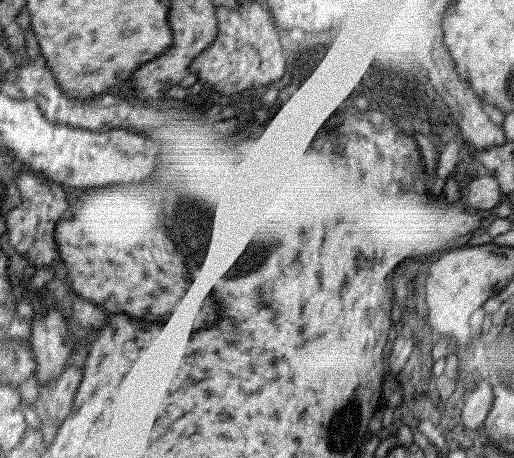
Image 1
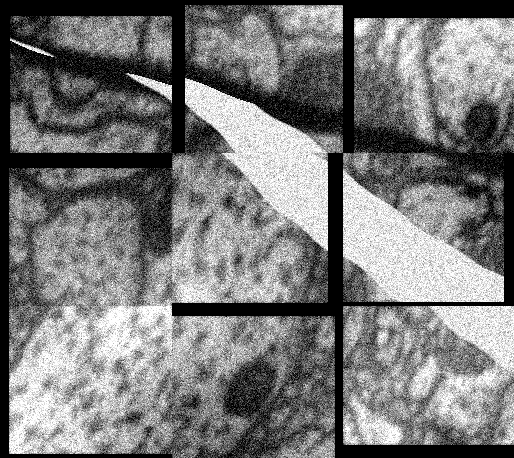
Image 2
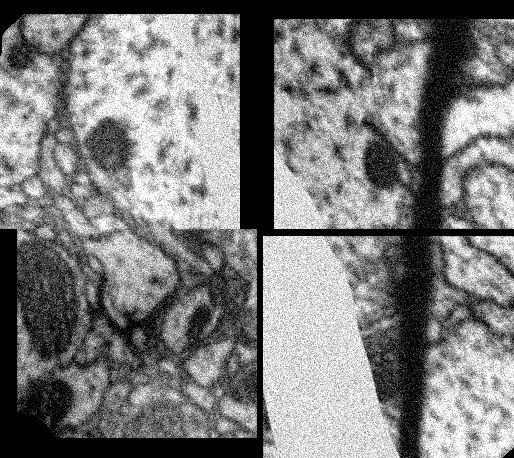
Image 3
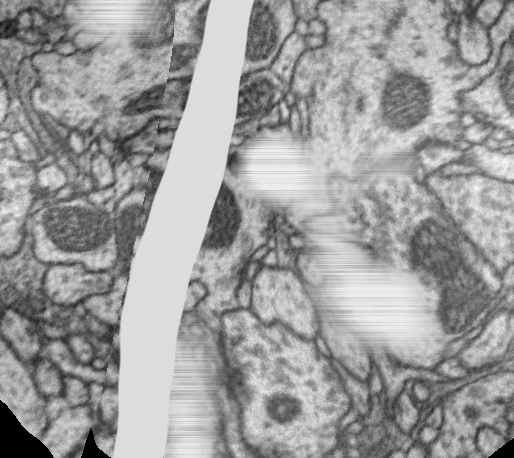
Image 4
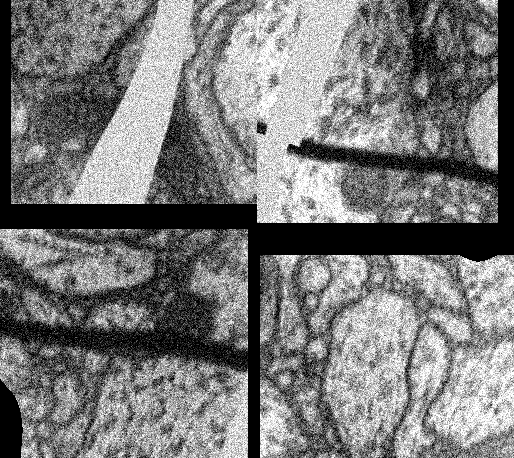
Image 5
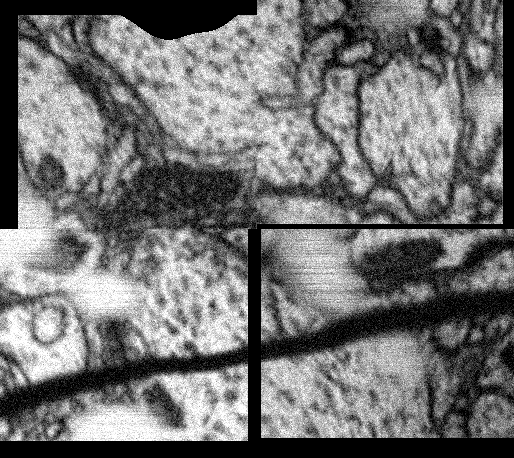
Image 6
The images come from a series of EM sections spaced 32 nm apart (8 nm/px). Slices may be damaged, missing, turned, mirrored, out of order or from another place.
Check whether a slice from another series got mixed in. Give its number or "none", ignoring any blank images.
4

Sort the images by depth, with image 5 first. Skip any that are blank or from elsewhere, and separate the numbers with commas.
5, 1, 2, 3, 6

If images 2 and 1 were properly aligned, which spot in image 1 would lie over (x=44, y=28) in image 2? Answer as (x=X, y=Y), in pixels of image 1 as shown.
(x=26, y=3)

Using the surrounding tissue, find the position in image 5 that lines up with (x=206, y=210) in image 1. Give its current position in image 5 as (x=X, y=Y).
(x=195, y=308)

